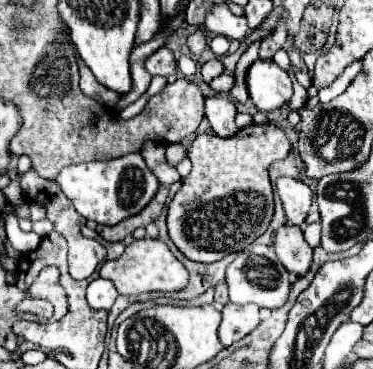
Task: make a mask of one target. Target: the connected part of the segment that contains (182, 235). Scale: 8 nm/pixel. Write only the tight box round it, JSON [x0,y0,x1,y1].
[168,124,290,262]

